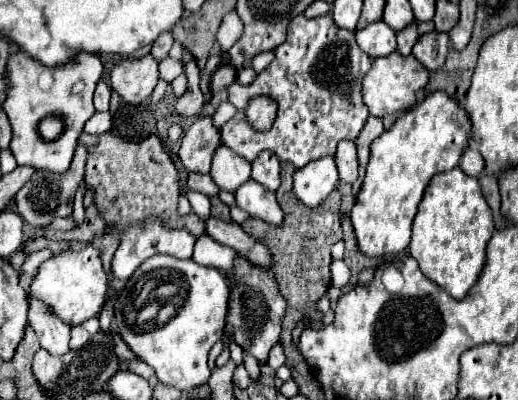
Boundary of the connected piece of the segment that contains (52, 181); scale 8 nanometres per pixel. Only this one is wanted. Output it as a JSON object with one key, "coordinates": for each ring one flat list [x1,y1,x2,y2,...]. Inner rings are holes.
{"coordinates":[[78,144,76,152,74,152,74,160,72,160,72,166,64,172,64,174,52,174,52,172,42,172,42,170,36,170,32,174,32,178,20,188,20,192,16,194,16,210,18,214,32,226,36,228,44,228,44,226,50,226,54,218,64,218,64,216,70,216,72,214,72,198,74,198,74,192,78,190,80,182,84,180,84,170,86,170,86,146,84,144]]}

